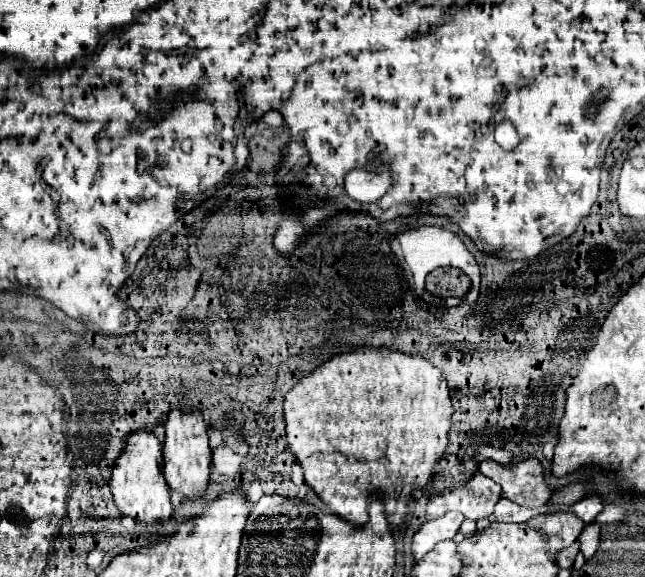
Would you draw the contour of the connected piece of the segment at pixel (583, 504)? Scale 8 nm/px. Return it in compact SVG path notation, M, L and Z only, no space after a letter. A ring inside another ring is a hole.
M587 497L587 499L573 503L567 511L575 513L583 523L591 523L603 507L605 507L605 501L601 497Z

